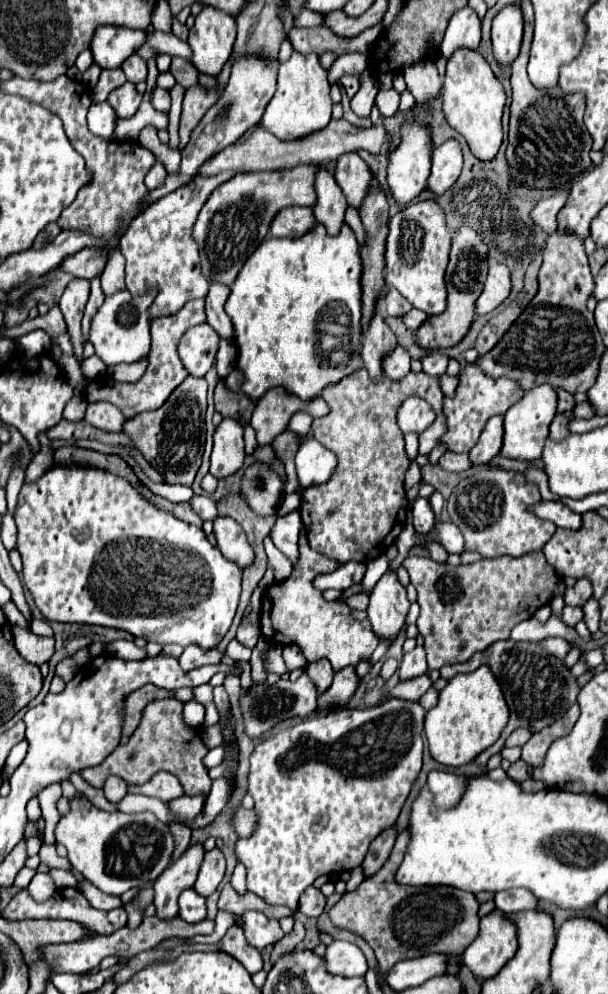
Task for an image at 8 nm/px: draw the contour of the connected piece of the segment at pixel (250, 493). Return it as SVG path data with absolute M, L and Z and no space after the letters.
M255 461L241 477L241 497L255 515L275 515L281 499L281 479L267 463Z

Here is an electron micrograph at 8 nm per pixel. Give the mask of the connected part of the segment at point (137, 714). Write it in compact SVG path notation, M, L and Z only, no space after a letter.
M145 685L139 691L133 691L133 695L127 695L125 699L125 709L123 709L123 728L121 734L121 744L126 744L140 723L143 707L151 701L151 699L165 699L165 697L173 697L169 695L165 689L159 689L155 685Z

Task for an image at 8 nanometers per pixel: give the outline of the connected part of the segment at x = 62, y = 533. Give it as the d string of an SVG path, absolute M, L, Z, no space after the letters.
M51 467L39 481L23 485L23 489L19 493L15 523L17 523L17 529L19 529L17 549L23 557L23 581L25 581L27 589L31 591L37 609L49 621L105 625L105 627L115 627L115 629L129 631L135 637L145 637L147 641L155 641L155 643L161 643L161 645L177 643L177 645L185 647L189 643L197 643L205 649L215 647L223 639L227 629L231 627L231 621L235 617L235 609L237 609L237 603L239 603L239 595L241 595L243 569L235 567L235 563L231 563L227 557L223 557L219 547L215 547L207 541L203 529L195 527L195 525L189 525L189 523L173 517L167 511L157 509L147 499L143 499L129 481L125 481L125 479L121 479L121 477L117 477L109 471L93 469L93 467Z

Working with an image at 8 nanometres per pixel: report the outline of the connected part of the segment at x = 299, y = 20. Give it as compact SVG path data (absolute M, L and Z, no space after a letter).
M301 11L301 15L295 17L295 25L303 25L303 27L317 27L317 25L323 25L325 23L325 13L315 13L315 11Z

